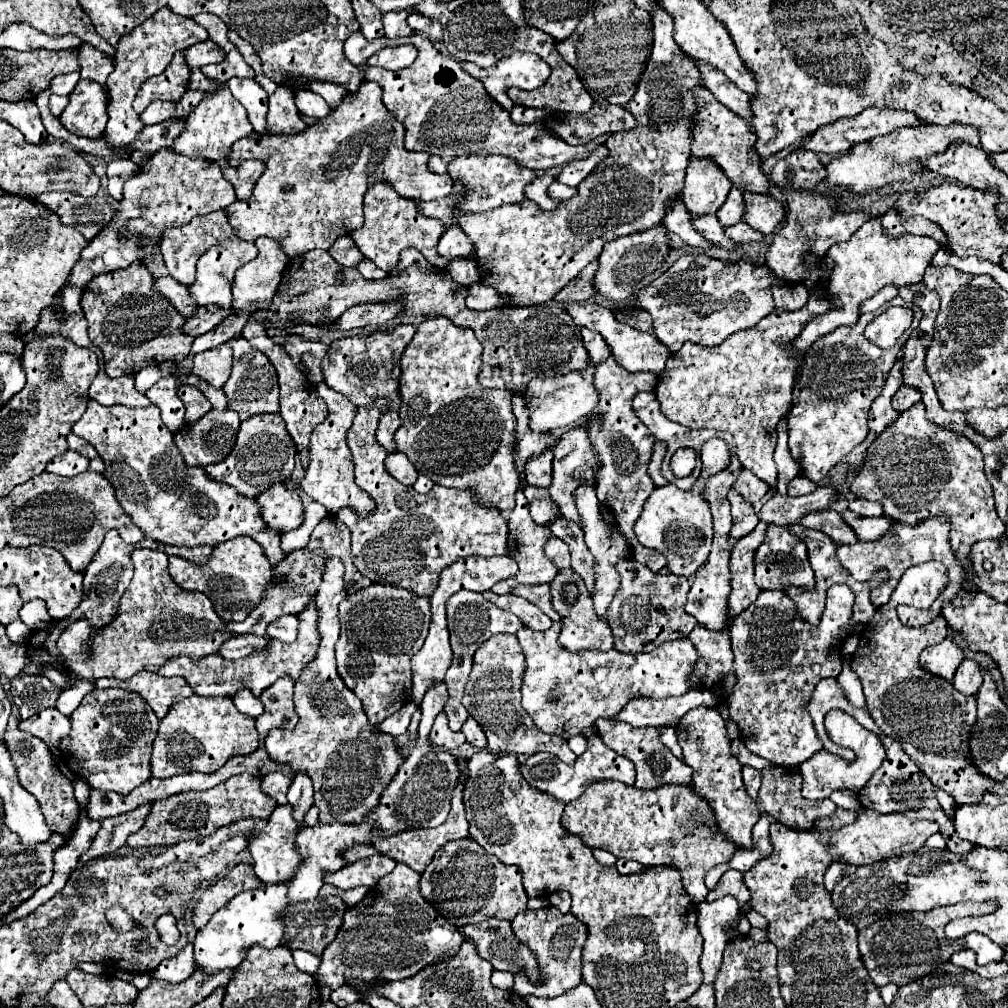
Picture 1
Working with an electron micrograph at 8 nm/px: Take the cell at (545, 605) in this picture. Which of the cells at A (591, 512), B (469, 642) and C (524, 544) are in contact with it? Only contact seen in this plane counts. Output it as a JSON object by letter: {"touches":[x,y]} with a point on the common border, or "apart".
{"A":"apart","B":"apart","C":{"touches":[529,584]}}

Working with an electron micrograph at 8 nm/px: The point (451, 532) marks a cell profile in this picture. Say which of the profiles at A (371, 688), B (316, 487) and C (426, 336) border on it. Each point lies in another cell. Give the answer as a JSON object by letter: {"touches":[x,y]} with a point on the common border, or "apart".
{"A":{"touches":[401,587]},"B":{"touches":[355,480]},"C":{"touches":[475,493]}}

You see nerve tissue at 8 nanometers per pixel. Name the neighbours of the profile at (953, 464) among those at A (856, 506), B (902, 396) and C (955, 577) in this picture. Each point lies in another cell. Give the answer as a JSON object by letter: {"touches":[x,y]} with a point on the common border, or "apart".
{"A":{"touches":[875,501]},"B":{"touches":[911,406]},"C":{"touches":[948,536]}}

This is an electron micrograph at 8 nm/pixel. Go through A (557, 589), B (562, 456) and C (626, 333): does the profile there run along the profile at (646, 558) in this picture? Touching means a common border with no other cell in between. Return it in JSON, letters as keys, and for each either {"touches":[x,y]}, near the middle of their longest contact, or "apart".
{"A":"apart","B":{"touches":[594,450]},"C":{"touches":[629,370]}}

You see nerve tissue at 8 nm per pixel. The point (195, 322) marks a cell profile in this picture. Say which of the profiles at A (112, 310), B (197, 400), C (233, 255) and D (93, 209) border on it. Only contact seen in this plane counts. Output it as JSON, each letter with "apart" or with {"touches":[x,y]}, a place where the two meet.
{"A":{"touches":[183,330]},"B":"apart","C":{"touches":[214,305]},"D":"apart"}

